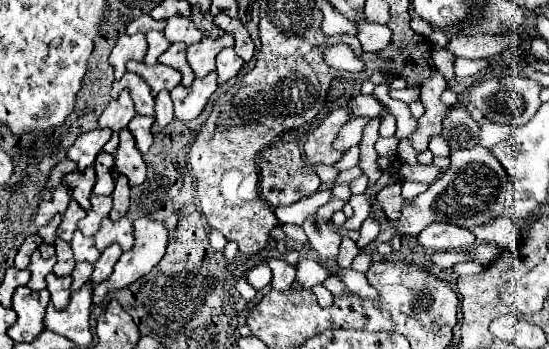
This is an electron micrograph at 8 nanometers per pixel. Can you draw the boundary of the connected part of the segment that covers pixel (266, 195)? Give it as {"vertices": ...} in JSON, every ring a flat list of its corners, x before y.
{"vertices":[[276,144,262,152,260,158,260,194,272,206,290,206,306,196,312,196,320,188,318,174,302,158,296,144]]}

